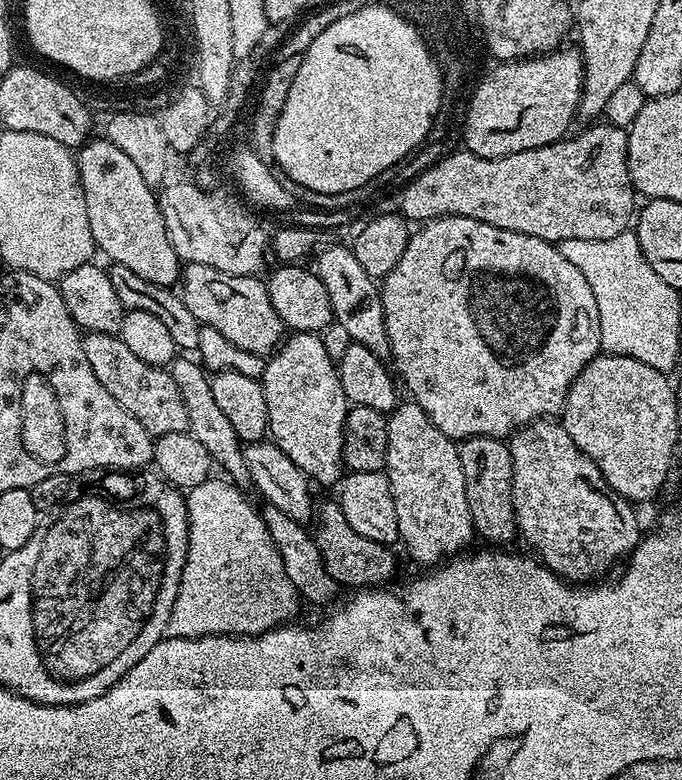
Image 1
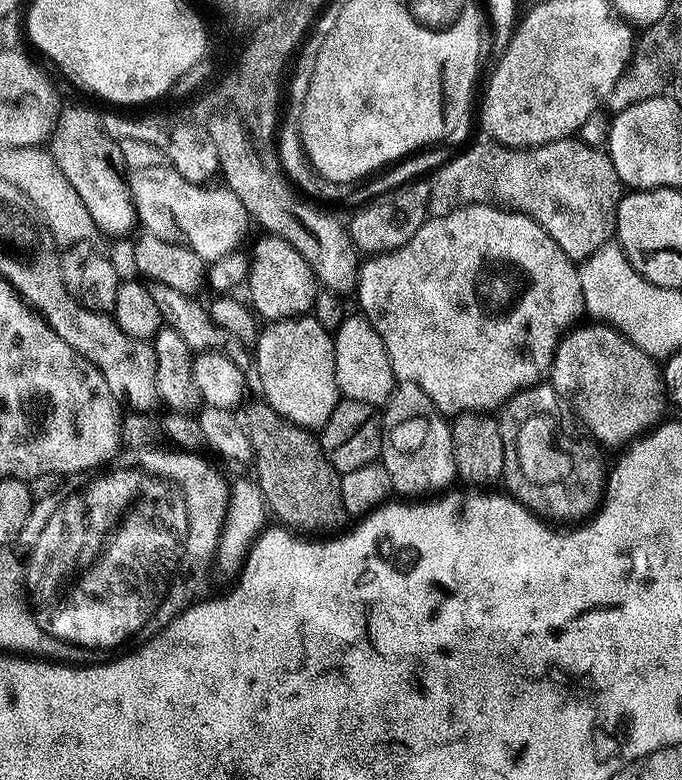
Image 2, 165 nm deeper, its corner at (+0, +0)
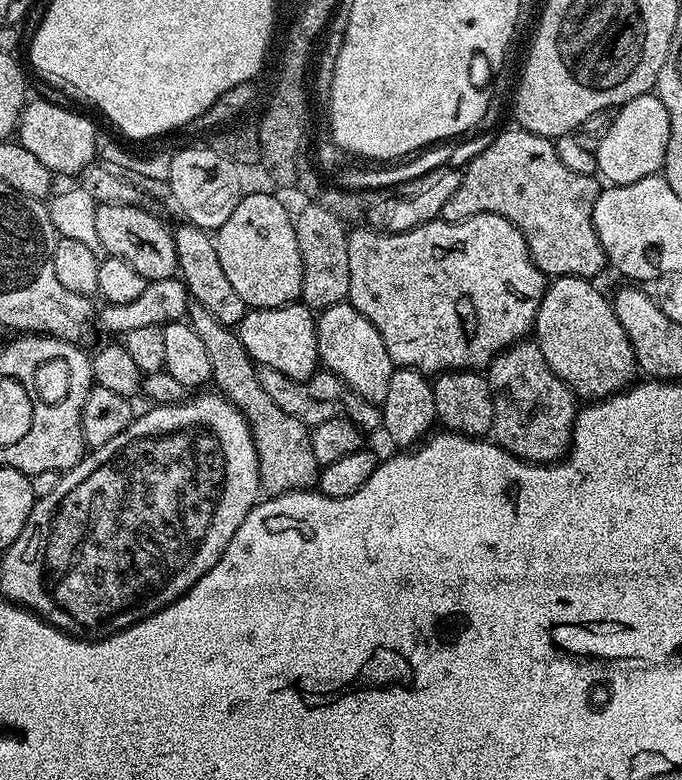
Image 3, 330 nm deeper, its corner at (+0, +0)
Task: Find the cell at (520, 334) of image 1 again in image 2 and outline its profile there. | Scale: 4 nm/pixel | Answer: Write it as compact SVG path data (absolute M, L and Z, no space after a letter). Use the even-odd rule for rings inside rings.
M468 204L445 216L431 217L424 221L418 234L414 234L406 246L381 256L367 257L356 274L354 299L360 303L359 311L368 319L370 326L378 330L397 381L418 386L418 390L430 398L432 407L445 418L455 418L464 412L495 413L503 409L504 403L516 392L541 383L552 371L552 356L562 337L579 321L576 320L579 316L585 315L582 286L578 282L578 268L574 261L557 246L550 234L546 234L546 230L542 230L542 226L538 226L538 222L526 214L498 208L494 204Z

